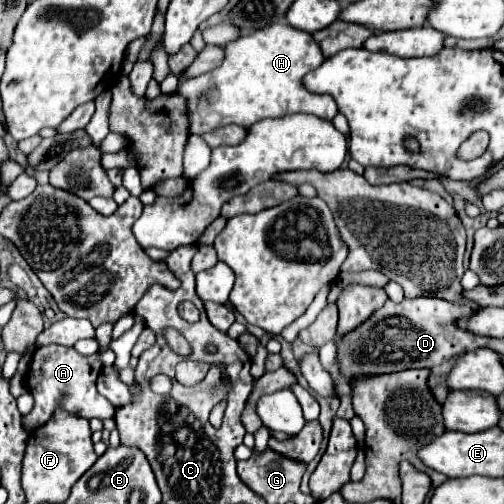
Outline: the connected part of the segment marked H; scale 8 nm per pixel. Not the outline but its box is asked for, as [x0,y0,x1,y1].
[177,23,337,135]

